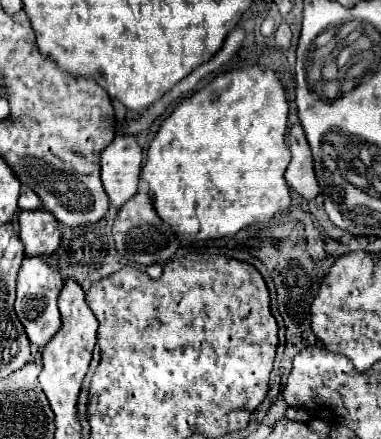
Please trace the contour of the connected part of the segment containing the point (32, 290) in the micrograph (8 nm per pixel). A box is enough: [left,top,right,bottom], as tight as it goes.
[16,257,64,347]

